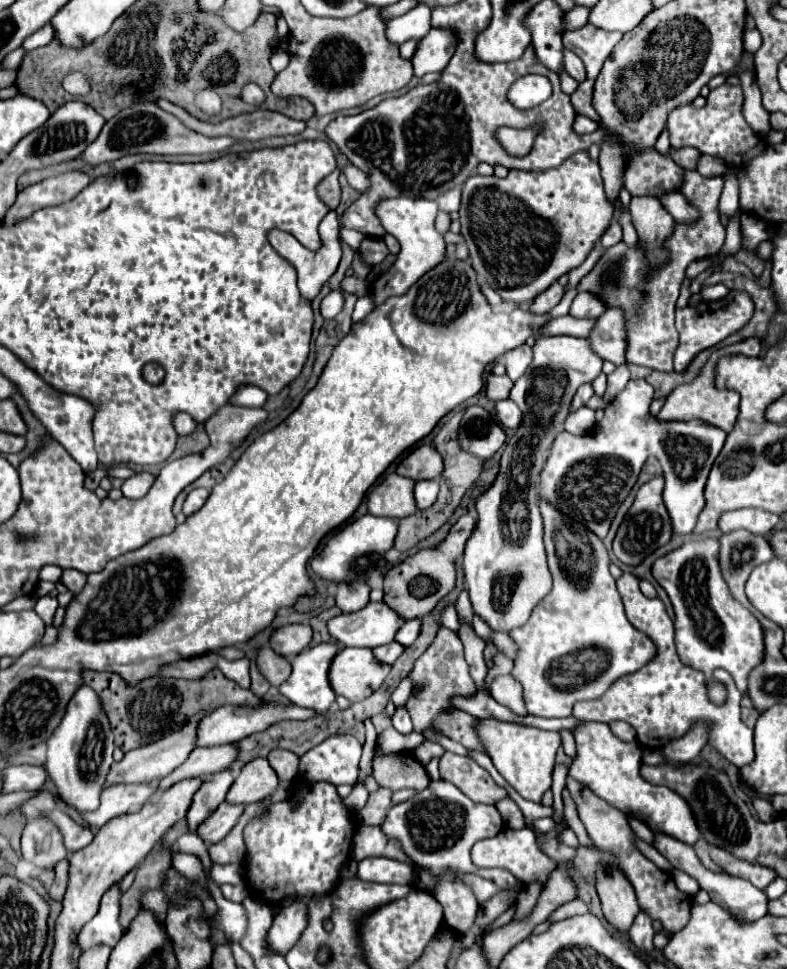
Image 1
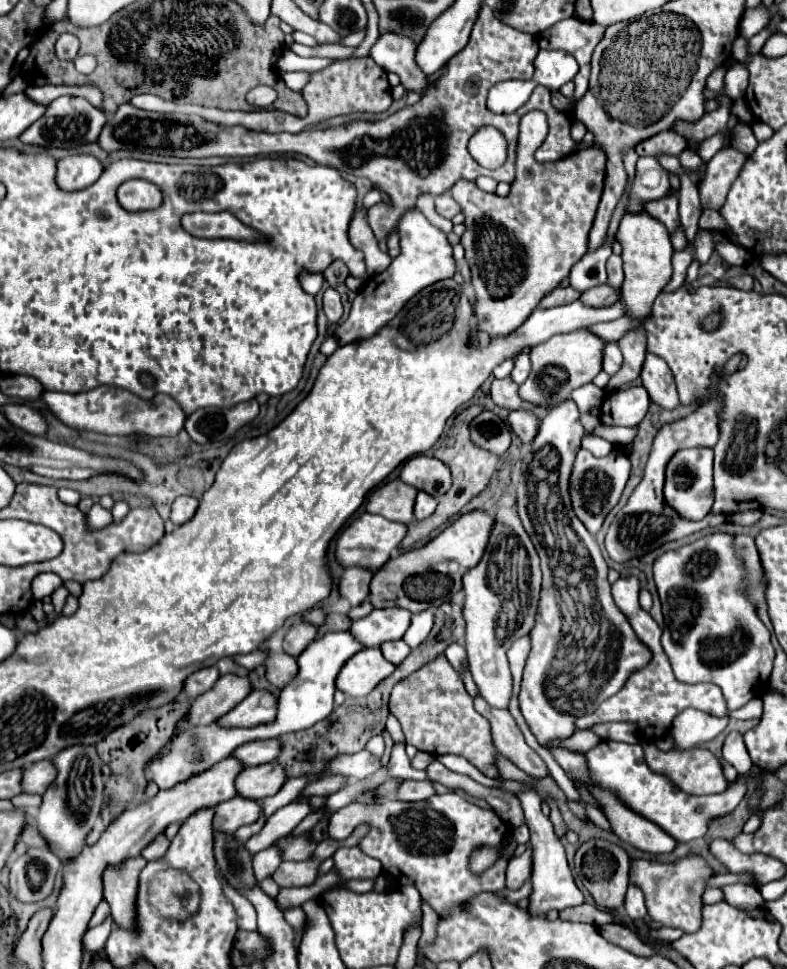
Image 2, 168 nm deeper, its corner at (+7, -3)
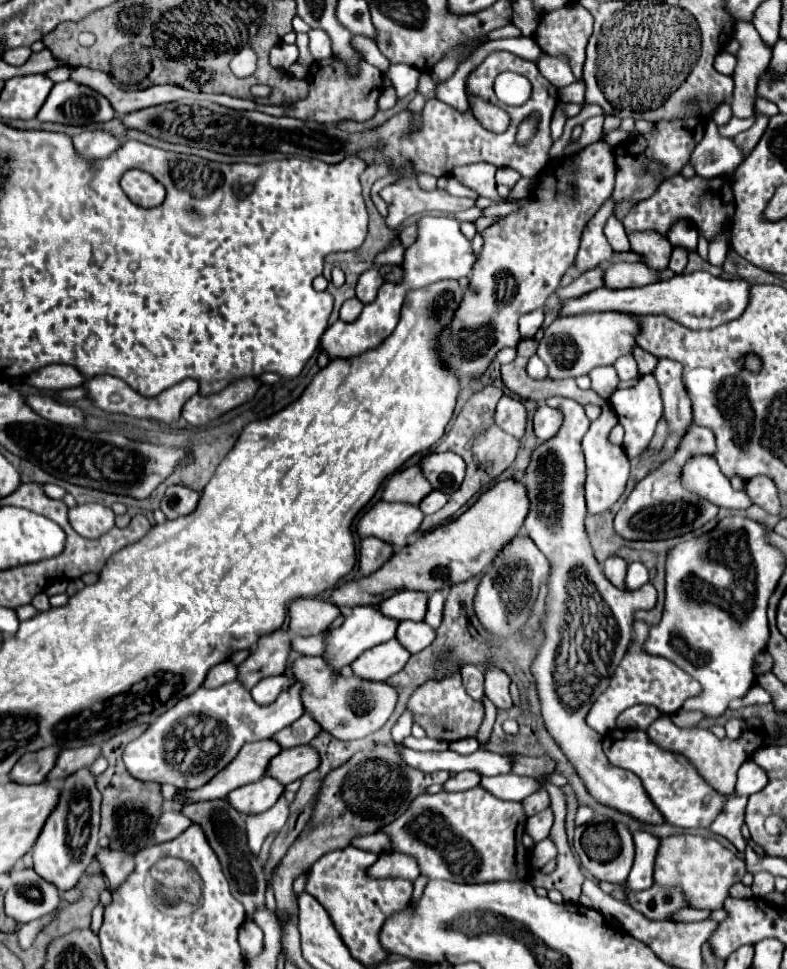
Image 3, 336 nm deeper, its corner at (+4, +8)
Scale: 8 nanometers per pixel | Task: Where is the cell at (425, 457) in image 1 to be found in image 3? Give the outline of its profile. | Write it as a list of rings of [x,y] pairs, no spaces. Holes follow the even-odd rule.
[[[431,452],[421,458],[419,468],[433,490],[439,490],[447,496],[459,488],[465,476],[463,458],[453,452]]]

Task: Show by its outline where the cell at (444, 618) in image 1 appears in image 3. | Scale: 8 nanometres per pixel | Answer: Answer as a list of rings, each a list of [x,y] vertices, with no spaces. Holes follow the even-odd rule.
[[[463,664],[459,668],[459,672],[461,672],[461,678],[463,678],[465,690],[475,700],[481,700],[481,696],[483,696],[483,672],[475,664]]]

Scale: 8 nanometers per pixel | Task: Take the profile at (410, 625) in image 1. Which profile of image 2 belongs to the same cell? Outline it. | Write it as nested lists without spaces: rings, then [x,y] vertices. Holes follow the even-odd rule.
[[[422,611],[422,613],[416,613],[412,617],[412,625],[408,627],[406,635],[402,637],[412,649],[418,647],[432,631],[432,625],[434,625],[434,615],[432,611]]]

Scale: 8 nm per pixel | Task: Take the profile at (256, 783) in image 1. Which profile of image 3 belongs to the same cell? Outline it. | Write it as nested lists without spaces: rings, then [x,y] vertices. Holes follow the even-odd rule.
[[[297,746],[297,748],[281,750],[275,758],[271,758],[265,776],[275,778],[283,786],[287,786],[289,782],[303,778],[317,766],[319,766],[317,750],[313,750],[311,746]]]

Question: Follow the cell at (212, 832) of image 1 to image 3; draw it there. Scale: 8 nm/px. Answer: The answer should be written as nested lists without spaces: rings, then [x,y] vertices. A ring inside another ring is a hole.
[[[263,776],[257,782],[251,782],[233,790],[227,796],[227,800],[241,814],[259,814],[271,808],[271,804],[275,804],[281,792],[283,792],[283,786],[277,780]]]

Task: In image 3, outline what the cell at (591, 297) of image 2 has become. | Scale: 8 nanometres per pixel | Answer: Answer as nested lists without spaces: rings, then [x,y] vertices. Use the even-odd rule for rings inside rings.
[[[613,262],[605,268],[603,274],[603,284],[607,288],[633,288],[633,286],[645,286],[663,278],[671,278],[673,272],[665,270],[665,272],[651,272],[647,270],[645,264],[627,264],[627,262]]]

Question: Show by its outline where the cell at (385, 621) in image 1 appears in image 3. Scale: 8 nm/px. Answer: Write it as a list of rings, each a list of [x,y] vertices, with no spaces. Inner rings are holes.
[[[407,590],[395,592],[391,598],[379,604],[379,612],[397,622],[403,622],[403,620],[419,622],[423,620],[427,610],[427,598],[429,596],[425,592],[407,592]]]

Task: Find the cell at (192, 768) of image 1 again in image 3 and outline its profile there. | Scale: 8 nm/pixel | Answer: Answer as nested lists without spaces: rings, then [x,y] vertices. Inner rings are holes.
[[[303,714],[291,726],[277,732],[271,740],[275,740],[283,750],[285,748],[295,748],[295,746],[301,746],[301,744],[309,744],[309,740],[313,736],[317,736],[319,730],[321,730],[321,726],[309,714]]]

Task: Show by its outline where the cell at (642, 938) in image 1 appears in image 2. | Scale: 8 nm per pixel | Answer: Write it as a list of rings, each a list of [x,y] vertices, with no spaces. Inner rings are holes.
[[[634,883],[628,885],[626,897],[624,897],[624,909],[632,919],[644,919],[646,917],[646,905],[644,905],[644,895]]]

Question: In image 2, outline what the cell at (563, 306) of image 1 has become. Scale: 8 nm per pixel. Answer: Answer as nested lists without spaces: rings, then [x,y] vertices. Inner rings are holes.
[[[612,243],[602,245],[598,251],[594,253],[586,253],[570,271],[570,283],[574,283],[574,287],[578,291],[586,291],[592,285],[600,285],[606,283],[606,259],[612,255]]]

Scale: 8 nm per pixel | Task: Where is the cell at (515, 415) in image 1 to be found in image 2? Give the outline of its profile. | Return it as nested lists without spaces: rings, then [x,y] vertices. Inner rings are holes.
[[[512,411],[508,415],[508,423],[512,427],[512,431],[524,441],[524,443],[532,443],[532,439],[536,437],[540,419],[536,413],[532,411]]]

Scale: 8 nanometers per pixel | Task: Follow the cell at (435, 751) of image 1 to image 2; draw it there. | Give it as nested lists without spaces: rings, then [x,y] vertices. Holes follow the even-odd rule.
[[[453,754],[439,755],[436,757],[436,760],[441,762],[451,771],[469,775],[472,779],[484,786],[496,789],[498,788],[498,781],[496,779],[486,777],[462,756]]]

